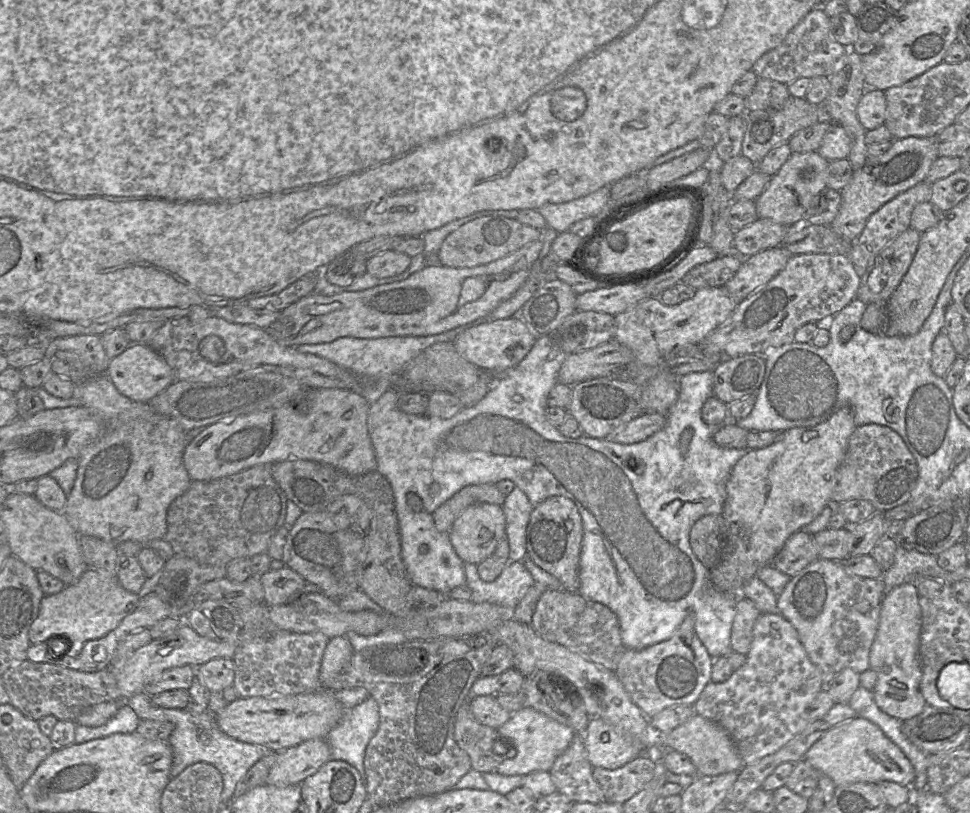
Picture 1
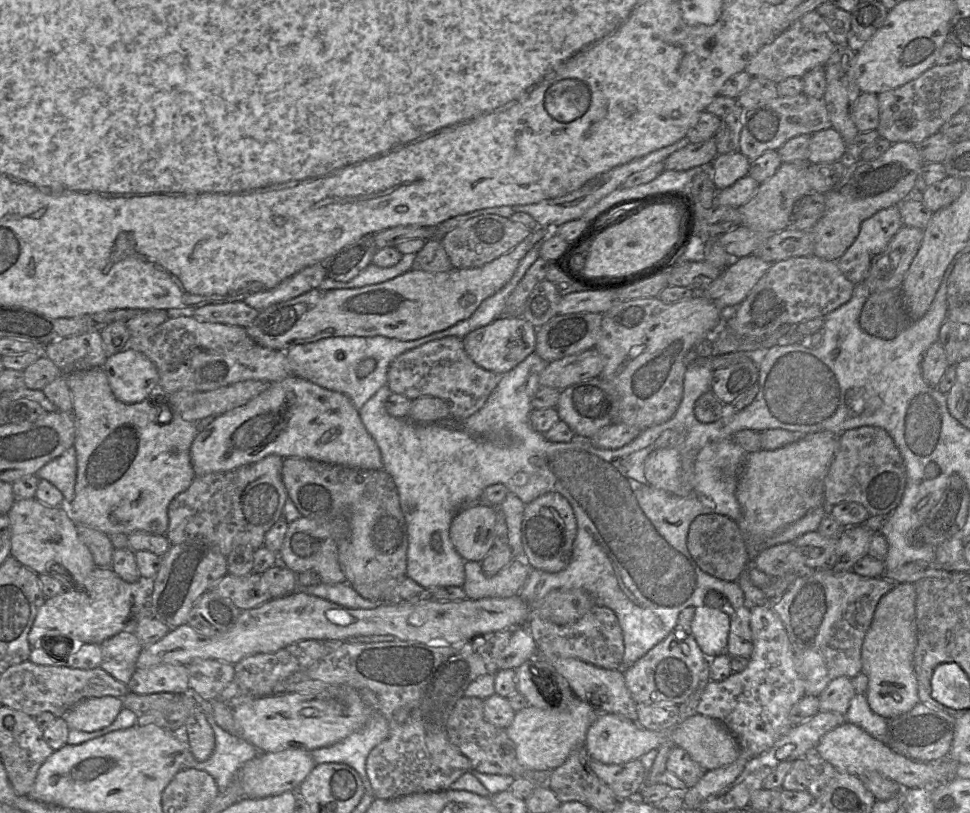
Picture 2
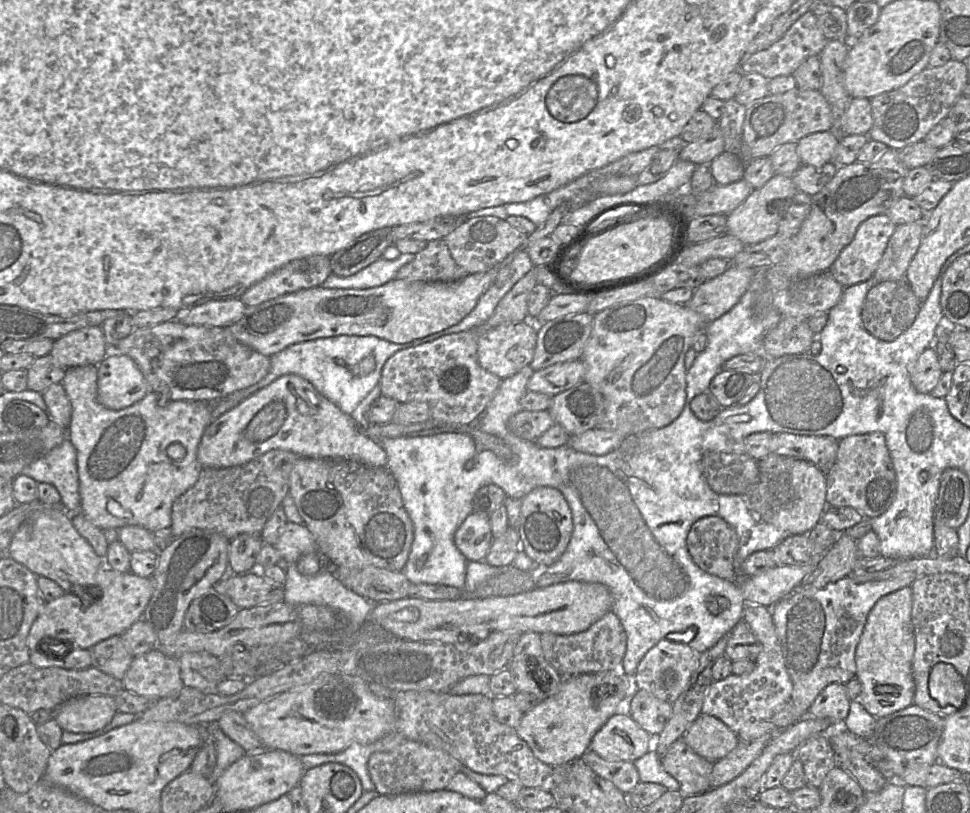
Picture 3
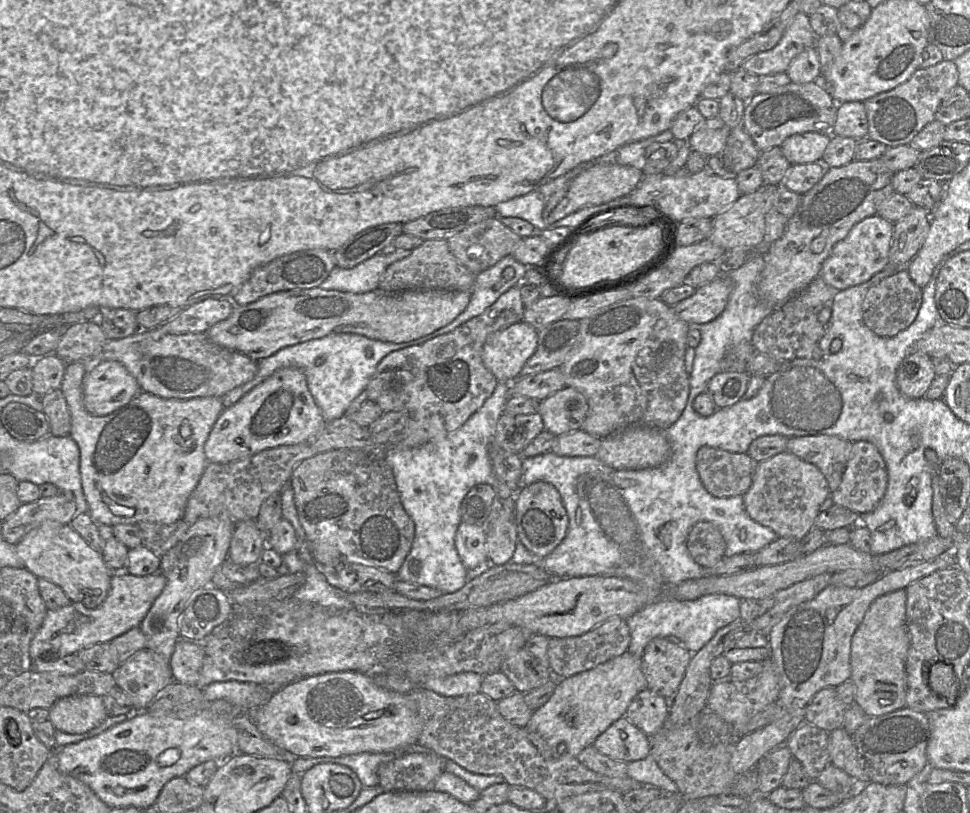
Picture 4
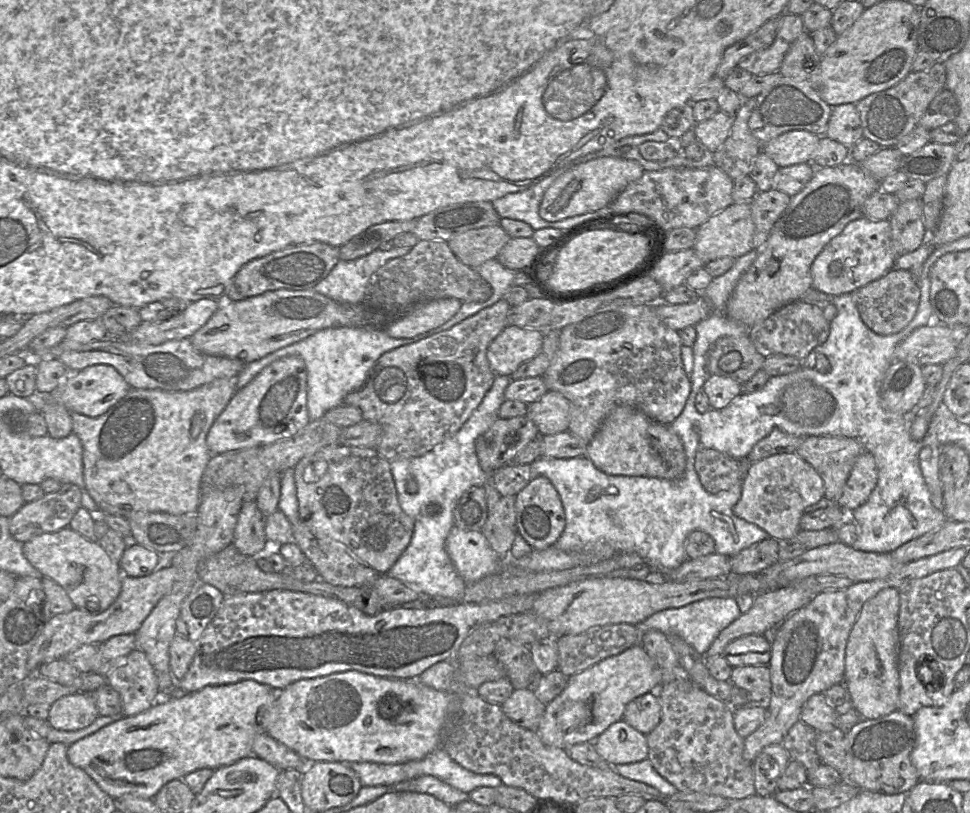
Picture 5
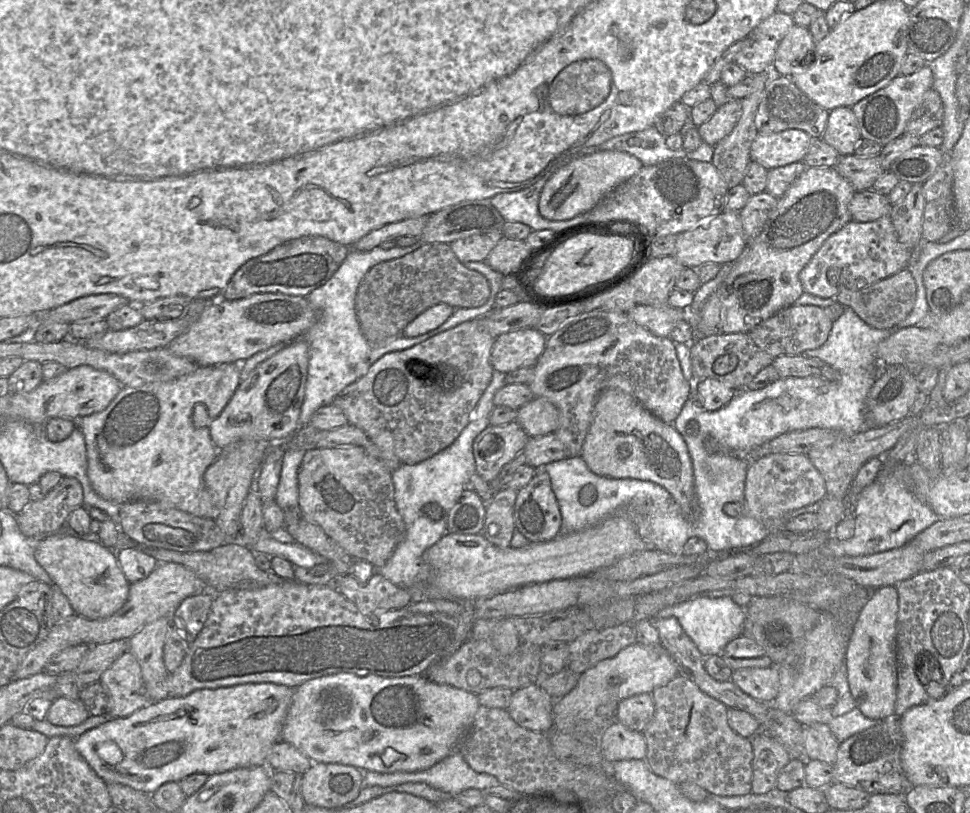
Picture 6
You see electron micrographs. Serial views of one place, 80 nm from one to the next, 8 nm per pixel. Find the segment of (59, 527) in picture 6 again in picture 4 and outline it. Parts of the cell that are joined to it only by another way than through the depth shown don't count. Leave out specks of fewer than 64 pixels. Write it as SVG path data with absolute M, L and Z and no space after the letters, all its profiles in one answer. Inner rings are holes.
M71 492L40 497L30 503L21 503L17 510L2 521L1 534L12 545L17 544L29 531L46 521L70 524L77 514L75 497Z

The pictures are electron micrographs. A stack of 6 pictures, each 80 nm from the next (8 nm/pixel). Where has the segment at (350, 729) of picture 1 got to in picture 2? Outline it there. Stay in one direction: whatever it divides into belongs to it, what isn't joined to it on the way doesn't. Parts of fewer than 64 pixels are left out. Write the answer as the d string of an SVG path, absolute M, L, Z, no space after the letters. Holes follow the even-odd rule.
M378 709L373 712L367 723L345 739L326 747L311 751L316 765L323 763L345 763L359 774L365 792L373 795L373 789L366 772L366 760L371 750L381 743L389 733L389 725Z

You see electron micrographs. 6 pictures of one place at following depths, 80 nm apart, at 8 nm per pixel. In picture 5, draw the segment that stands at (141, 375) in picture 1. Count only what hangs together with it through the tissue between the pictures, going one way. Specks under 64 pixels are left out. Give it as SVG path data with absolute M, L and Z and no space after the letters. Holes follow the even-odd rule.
M96 364L79 371L70 371L61 384L48 395L36 392L28 397L42 412L46 401L56 401L64 405L70 412L77 412L89 417L99 417L117 404L129 392L131 387L123 376L112 366Z

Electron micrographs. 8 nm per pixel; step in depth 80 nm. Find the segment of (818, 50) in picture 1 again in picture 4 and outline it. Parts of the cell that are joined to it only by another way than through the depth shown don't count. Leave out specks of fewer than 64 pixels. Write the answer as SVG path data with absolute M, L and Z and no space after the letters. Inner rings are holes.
M799 11L773 48L753 54L740 68L757 76L785 72L796 55L815 46L817 38L809 15Z

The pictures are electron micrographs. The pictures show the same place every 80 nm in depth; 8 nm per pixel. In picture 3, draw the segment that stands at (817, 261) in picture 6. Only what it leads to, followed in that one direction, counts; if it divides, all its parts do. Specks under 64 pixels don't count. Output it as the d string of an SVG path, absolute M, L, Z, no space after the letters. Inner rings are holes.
M885 213L871 216L863 221L859 225L851 243L840 252L834 263L829 267L828 272L830 275L843 287L849 287L870 279L896 226Z

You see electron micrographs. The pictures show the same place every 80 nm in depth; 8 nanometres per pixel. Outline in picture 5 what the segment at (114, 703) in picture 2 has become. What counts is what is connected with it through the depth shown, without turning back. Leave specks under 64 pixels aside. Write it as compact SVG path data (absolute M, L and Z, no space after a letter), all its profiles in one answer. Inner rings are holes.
M90 693L63 696L49 709L48 723L57 730L77 731L91 725L99 716Z

